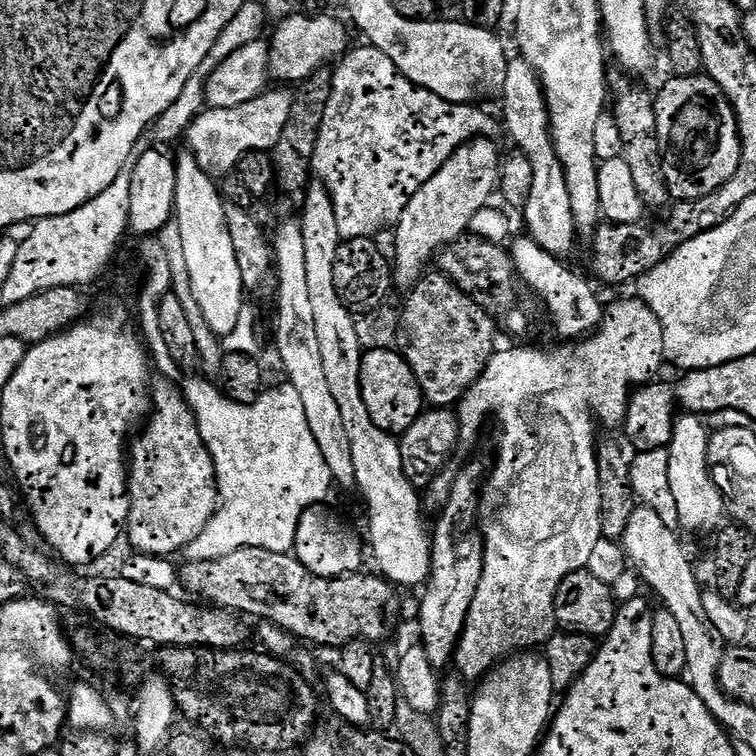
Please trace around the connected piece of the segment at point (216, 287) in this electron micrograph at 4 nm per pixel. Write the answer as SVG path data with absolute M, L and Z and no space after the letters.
M188 150L175 157L176 207L174 221L182 234L183 252L187 261L187 273L198 308L206 318L206 324L219 338L234 330L246 303L246 289L238 270L238 258L226 226L225 199L220 195L217 181L202 170Z

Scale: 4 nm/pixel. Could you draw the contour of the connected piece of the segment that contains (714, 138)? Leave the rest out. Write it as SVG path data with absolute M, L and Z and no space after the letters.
M706 74L692 77L673 75L654 96L656 106L656 137L662 154L662 174L666 174L666 186L673 201L697 200L714 190L718 190L738 170L740 161L740 127L736 125L736 115L732 104L722 94L718 82Z

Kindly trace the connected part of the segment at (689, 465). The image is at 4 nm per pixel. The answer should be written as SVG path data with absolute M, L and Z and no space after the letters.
M680 414L677 415L672 425L672 441L668 443L667 447L669 454L670 491L674 496L675 505L678 506L681 529L687 530L689 528L692 532L710 531L709 533L711 533L725 523L726 513L724 511L722 494L718 490L718 486L714 486L712 475L708 469L708 437L710 432L709 429L704 429L704 424L700 420L703 419L696 414Z

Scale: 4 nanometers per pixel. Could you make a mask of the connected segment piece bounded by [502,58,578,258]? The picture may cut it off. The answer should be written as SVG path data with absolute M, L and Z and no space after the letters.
M523 58L509 59L506 82L502 93L504 100L504 124L512 135L515 147L534 166L534 182L530 189L530 202L522 210L527 235L531 236L542 250L557 258L567 257L568 247L578 236L576 219L570 210L570 192L566 190L566 176L558 154L552 145L552 134L548 131L548 103L540 76Z

